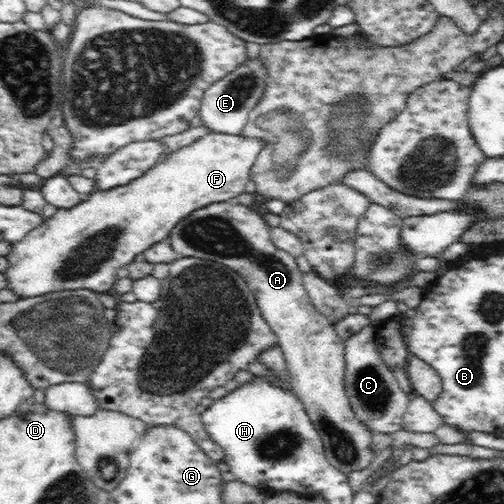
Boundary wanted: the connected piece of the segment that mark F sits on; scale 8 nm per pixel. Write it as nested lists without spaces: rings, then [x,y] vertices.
[[[210,132],[185,148],[172,151],[162,162],[132,182],[110,190],[92,192],[72,208],[59,208],[54,216],[47,218],[20,242],[12,244],[11,251],[5,256],[9,265],[3,272],[8,288],[22,298],[79,289],[106,294],[117,282],[115,270],[134,262],[134,256],[153,244],[167,240],[170,231],[191,212],[214,203],[236,201],[238,194],[244,194],[245,184],[250,180],[250,168],[254,166],[264,144],[268,142],[258,138]]]

